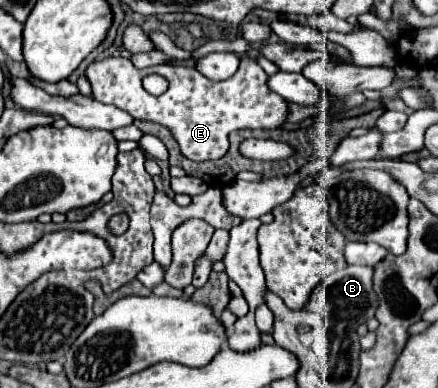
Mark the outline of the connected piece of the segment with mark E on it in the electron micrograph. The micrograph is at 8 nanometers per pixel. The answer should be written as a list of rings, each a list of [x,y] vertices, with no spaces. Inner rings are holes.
[[[115,56],[93,62],[87,68],[87,76],[93,86],[95,100],[117,106],[133,114],[133,118],[137,120],[151,120],[167,126],[177,138],[181,154],[195,162],[217,160],[225,156],[229,148],[227,140],[229,132],[241,128],[279,128],[287,116],[285,100],[265,86],[267,74],[263,72],[263,68],[257,64],[255,58],[241,60],[237,74],[225,82],[213,82],[195,68],[185,66],[163,64],[137,70],[131,64],[131,60]],[[147,74],[159,74],[167,78],[169,82],[167,92],[161,96],[151,96],[143,92],[141,80]]]

